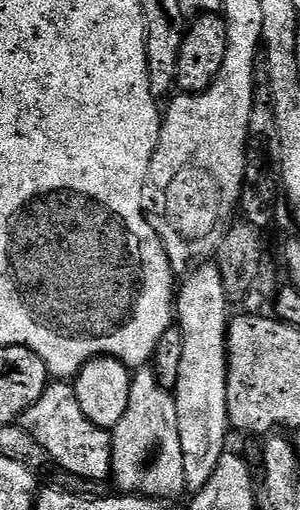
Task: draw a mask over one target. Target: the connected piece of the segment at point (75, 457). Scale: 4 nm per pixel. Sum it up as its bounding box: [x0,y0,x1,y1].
[19,382,113,481]

